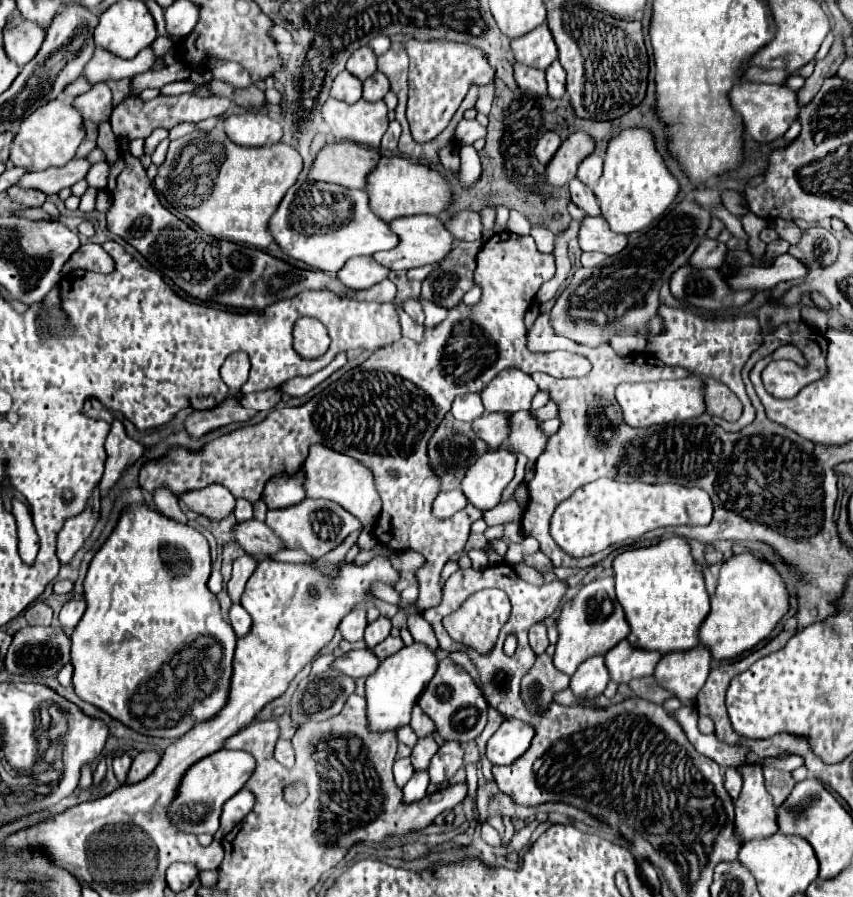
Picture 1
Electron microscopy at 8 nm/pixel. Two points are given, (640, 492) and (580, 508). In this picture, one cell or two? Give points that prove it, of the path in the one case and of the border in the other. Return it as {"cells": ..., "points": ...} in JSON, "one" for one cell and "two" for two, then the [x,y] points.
{"cells":"one","points":[[610,497]]}

